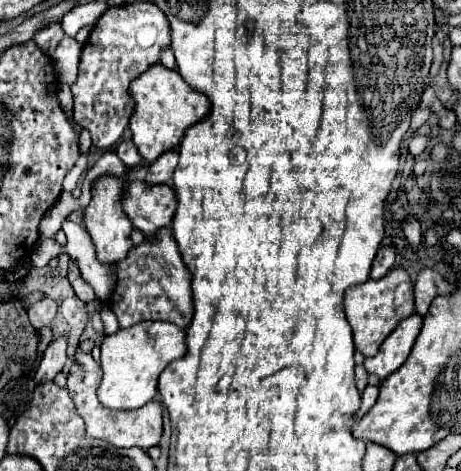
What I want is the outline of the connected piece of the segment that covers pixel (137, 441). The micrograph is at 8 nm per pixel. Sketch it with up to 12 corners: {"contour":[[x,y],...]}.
{"contour":[[78,349],[66,389],[90,437],[150,449],[162,405],[112,411],[96,397],[100,363]]}

